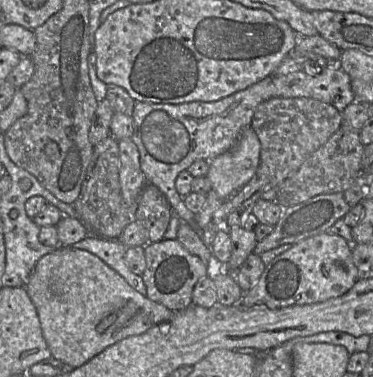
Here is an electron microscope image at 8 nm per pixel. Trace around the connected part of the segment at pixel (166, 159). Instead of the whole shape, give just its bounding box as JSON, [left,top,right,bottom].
[131,66,357,251]

